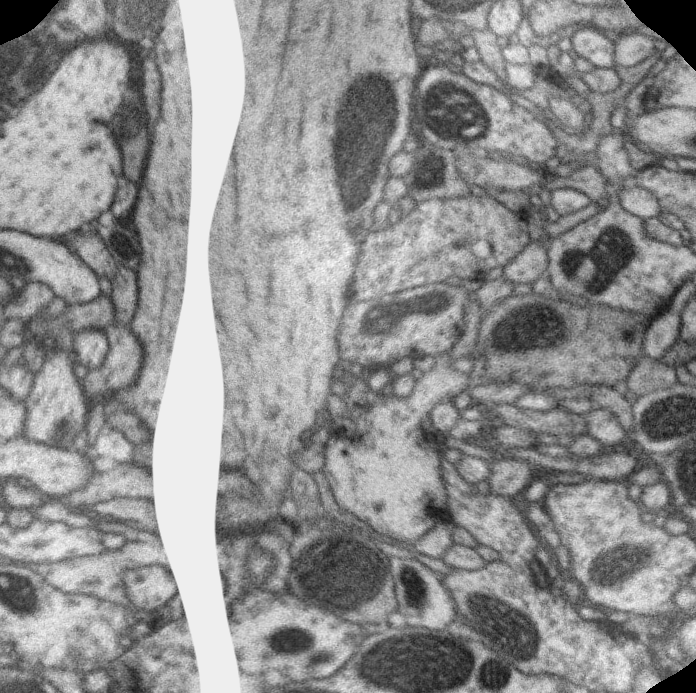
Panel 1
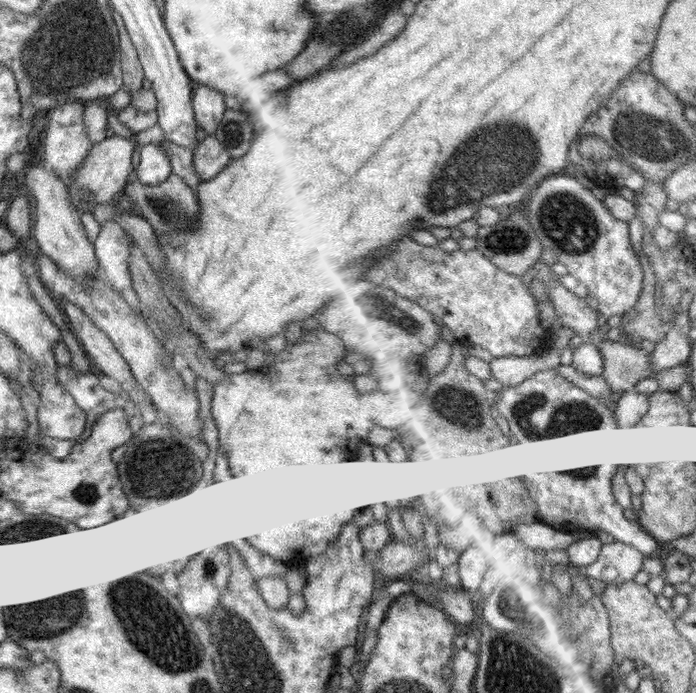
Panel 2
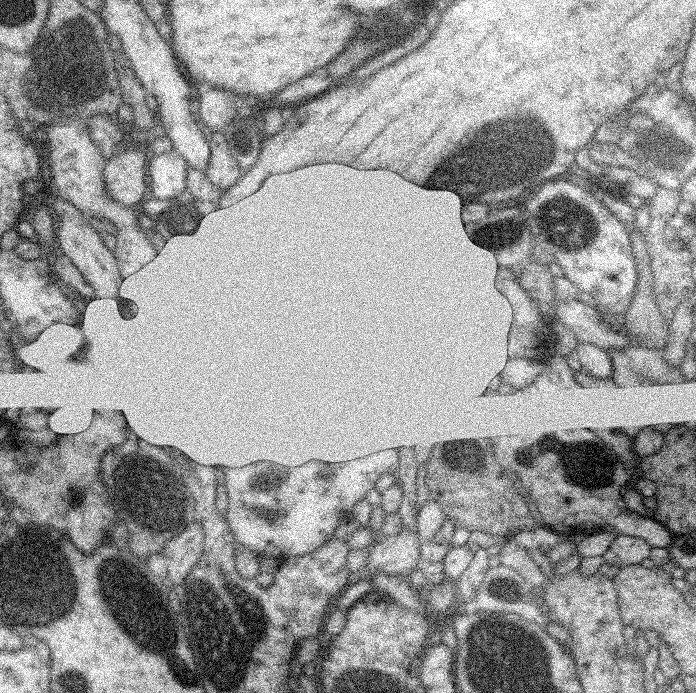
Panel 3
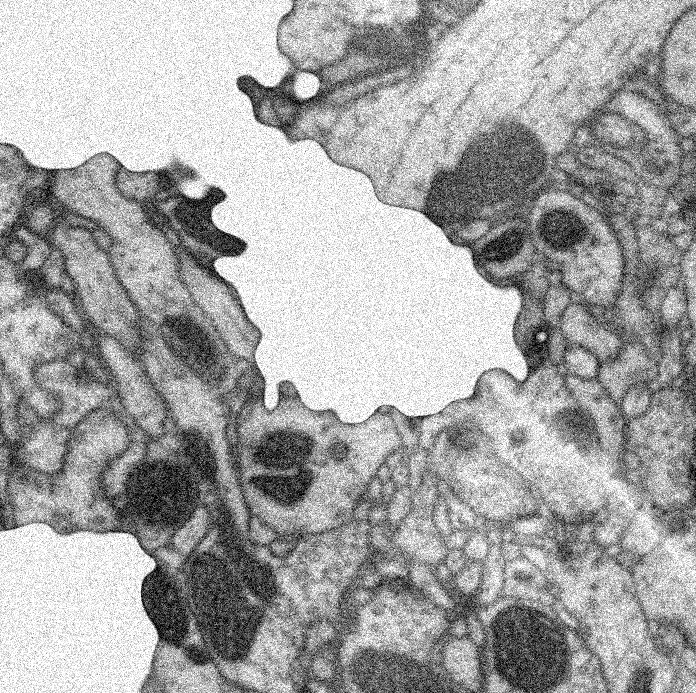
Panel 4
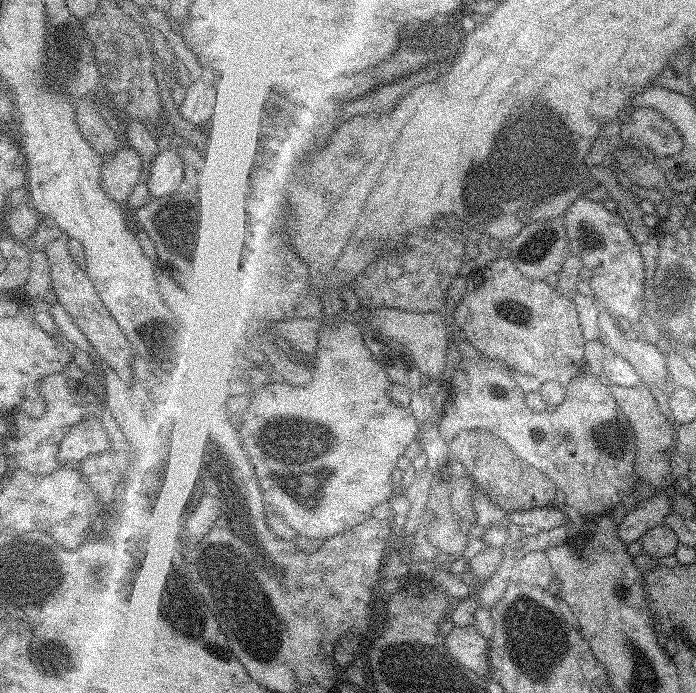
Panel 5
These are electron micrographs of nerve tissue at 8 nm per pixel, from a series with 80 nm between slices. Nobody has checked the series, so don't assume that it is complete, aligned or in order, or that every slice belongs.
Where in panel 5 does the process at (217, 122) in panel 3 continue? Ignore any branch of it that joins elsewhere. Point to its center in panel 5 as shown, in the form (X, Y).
(200, 100)

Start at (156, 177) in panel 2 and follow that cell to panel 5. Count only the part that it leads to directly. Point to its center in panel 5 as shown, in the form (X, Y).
(165, 175)

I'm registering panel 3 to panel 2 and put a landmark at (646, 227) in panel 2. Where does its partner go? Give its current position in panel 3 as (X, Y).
(646, 231)

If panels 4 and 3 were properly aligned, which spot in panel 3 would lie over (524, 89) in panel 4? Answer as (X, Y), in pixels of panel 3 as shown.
(543, 71)

